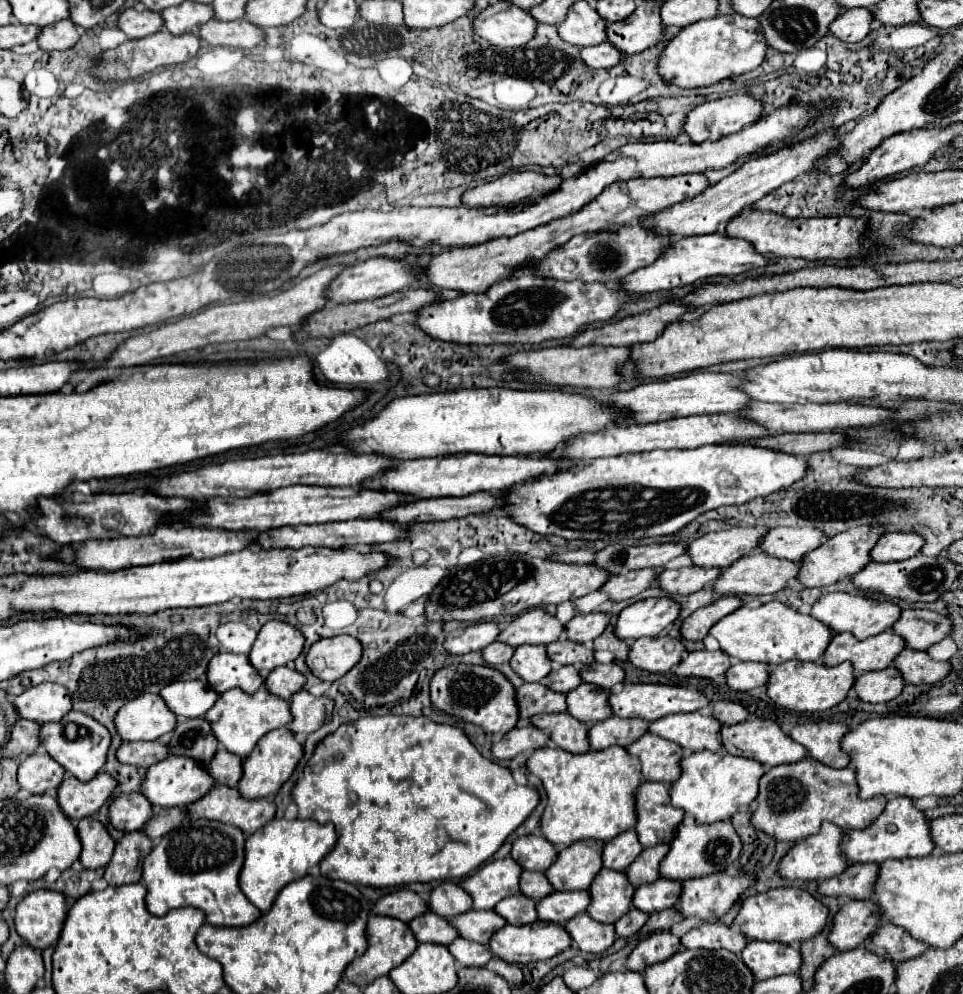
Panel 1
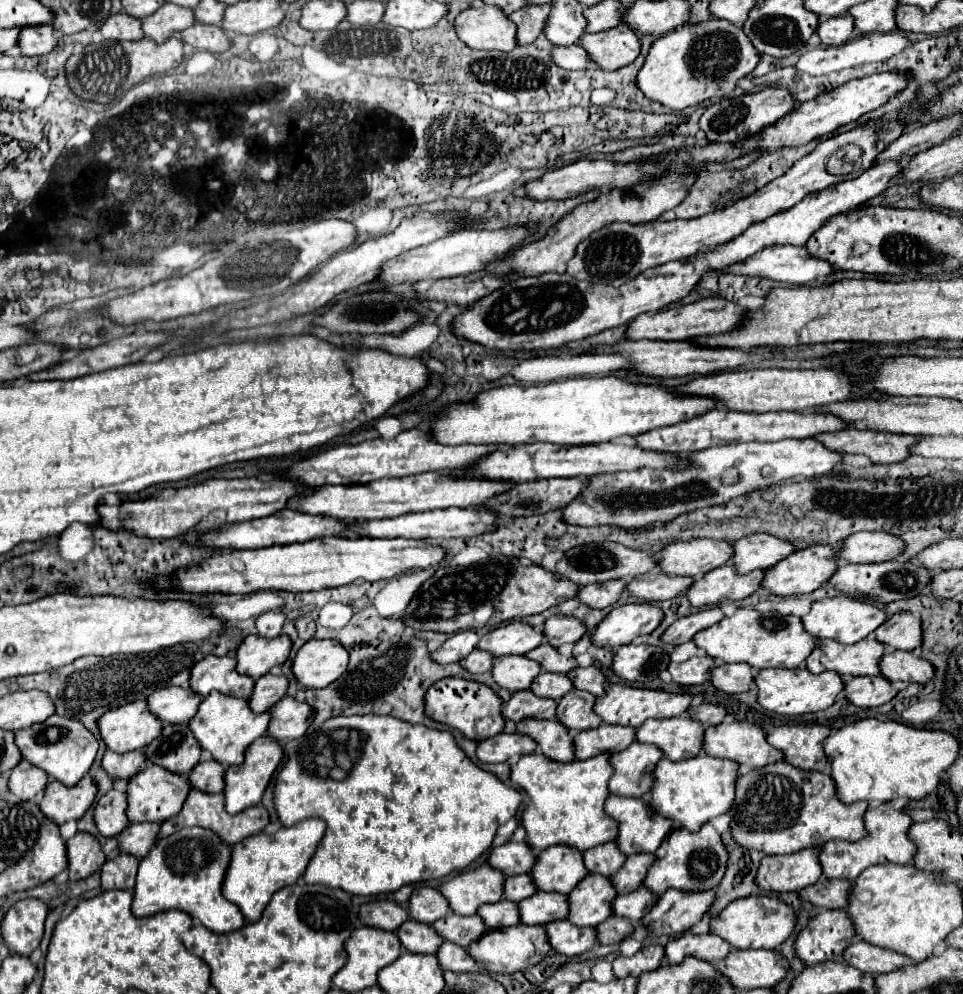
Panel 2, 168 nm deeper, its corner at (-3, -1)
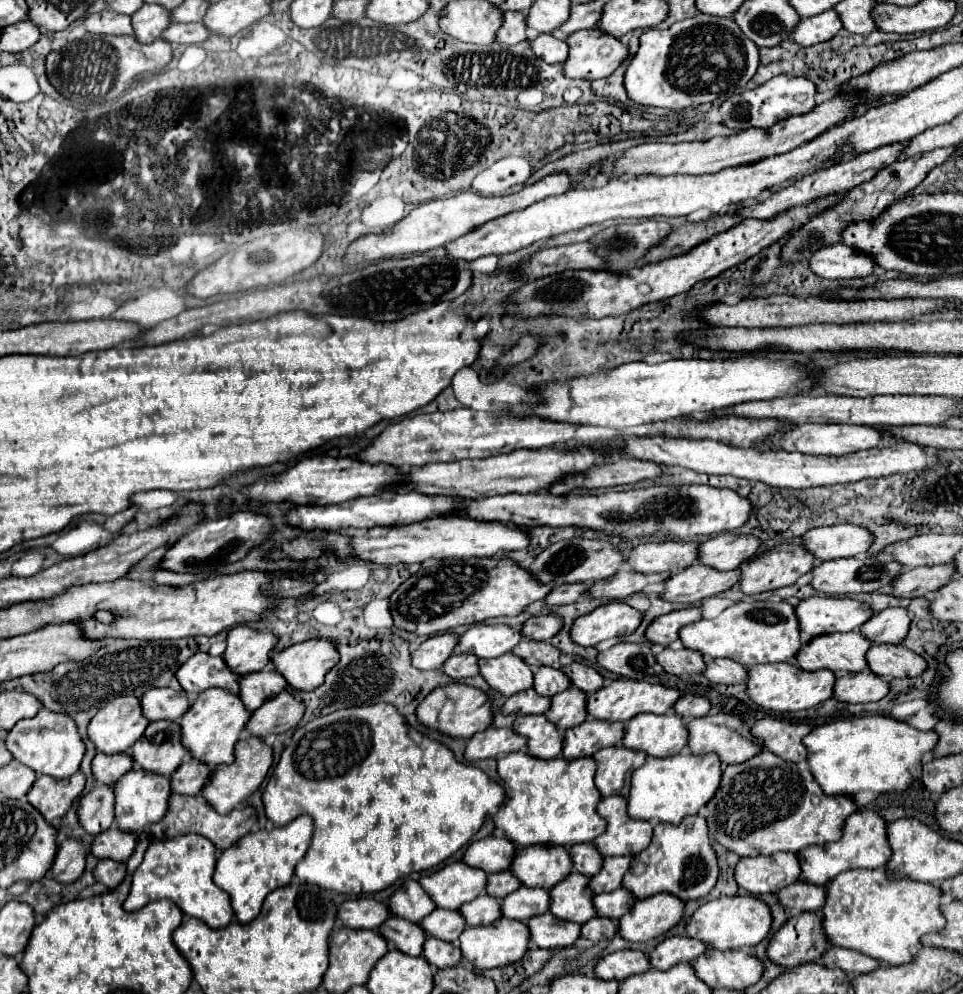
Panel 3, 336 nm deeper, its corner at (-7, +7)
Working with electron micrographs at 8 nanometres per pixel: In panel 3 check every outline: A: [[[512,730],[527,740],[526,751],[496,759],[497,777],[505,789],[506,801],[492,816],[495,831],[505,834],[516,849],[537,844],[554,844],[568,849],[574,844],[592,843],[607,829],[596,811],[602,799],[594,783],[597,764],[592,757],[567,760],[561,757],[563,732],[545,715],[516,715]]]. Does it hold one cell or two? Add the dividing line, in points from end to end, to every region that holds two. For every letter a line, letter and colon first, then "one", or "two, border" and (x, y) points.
A: two, border (525, 752), (544, 759), (560, 756)

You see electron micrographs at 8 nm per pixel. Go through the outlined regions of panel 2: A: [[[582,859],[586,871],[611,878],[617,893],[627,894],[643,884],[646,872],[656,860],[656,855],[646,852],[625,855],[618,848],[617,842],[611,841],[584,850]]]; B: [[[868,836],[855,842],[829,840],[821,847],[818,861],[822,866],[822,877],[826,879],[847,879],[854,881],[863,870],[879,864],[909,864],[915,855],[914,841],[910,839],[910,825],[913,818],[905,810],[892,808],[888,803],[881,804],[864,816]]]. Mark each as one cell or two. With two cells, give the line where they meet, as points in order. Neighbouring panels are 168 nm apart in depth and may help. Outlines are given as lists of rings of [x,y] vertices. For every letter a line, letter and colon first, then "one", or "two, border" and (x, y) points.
A: two, border (628, 855), (619, 867), (611, 878)
B: one

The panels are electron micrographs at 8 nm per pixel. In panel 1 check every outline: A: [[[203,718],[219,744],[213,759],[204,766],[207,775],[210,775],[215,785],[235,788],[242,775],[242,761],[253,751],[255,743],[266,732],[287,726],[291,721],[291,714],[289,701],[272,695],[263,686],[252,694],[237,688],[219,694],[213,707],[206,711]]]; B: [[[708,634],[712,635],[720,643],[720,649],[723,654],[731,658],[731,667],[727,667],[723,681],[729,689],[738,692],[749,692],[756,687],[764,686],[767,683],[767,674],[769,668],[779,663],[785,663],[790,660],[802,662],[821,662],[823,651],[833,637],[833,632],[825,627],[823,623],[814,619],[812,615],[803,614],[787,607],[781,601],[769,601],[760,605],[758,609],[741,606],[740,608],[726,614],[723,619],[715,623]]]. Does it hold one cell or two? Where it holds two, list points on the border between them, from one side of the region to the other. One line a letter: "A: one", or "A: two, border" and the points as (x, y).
A: two, border (219, 746), (231, 753), (242, 759)
B: two, border (732, 661), (760, 661), (770, 666)

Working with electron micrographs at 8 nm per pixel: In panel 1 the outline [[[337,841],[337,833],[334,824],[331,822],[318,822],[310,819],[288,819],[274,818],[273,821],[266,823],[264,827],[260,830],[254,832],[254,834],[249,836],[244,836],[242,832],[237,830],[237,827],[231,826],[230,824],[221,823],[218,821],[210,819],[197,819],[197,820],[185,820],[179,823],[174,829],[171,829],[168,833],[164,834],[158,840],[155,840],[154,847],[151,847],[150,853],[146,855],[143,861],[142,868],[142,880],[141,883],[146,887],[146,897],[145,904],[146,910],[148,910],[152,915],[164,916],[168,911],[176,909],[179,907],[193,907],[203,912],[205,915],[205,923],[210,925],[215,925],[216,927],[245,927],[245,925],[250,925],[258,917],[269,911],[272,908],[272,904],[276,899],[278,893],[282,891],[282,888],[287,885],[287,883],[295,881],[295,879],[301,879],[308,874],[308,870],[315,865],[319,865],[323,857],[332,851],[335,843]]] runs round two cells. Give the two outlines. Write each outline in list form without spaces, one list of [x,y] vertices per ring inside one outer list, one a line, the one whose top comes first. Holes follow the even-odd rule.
[[[210,819],[185,820],[155,840],[154,847],[143,861],[141,883],[146,887],[146,910],[152,915],[164,916],[179,907],[193,907],[203,912],[205,923],[216,927],[245,927],[258,919],[261,911],[254,908],[246,895],[239,890],[239,871],[245,856],[246,836],[237,827]]]
[[[274,818],[246,837],[245,856],[238,878],[239,890],[242,890],[242,894],[246,895],[261,914],[268,912],[282,888],[287,883],[306,876],[311,867],[319,865],[323,857],[332,851],[336,841],[337,833],[331,822]]]

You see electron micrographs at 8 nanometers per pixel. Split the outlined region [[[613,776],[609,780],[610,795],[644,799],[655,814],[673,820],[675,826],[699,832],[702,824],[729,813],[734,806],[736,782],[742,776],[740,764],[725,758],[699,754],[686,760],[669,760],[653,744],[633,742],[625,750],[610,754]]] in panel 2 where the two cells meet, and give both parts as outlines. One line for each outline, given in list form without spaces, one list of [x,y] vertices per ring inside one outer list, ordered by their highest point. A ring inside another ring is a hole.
[[[633,742],[625,750],[610,754],[613,776],[609,780],[610,795],[639,797],[650,801],[654,769],[663,751],[653,744]]]
[[[699,754],[686,760],[659,760],[654,769],[654,781],[650,789],[648,806],[655,814],[673,820],[675,826],[687,828],[690,832],[699,832],[702,824],[712,818],[729,813],[734,806],[736,782],[742,776],[740,764],[725,758]]]

